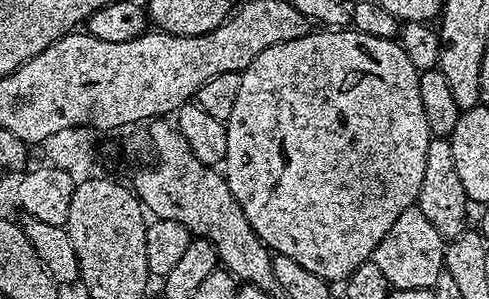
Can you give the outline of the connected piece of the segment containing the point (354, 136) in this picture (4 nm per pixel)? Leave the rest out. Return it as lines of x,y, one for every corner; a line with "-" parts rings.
323,27
297,39
282,41
273,47
265,47
265,51
261,51
261,55
257,55
257,59
249,63
249,67
241,74
241,87
237,90
233,115
229,115
225,123
229,139
225,176
229,191
233,191
237,203
241,203
241,211
245,211
245,219
249,219
253,231
268,249
281,255
289,255
289,259
301,263
305,271
321,275
321,279
328,283
346,282
347,277
353,275
357,267
361,267
361,263
371,260
371,252
375,250
377,243
381,243
381,239
385,239
385,231
393,227
397,215
401,215
401,211
416,204
419,199
421,175
425,175
425,151
429,151
432,138
418,90
420,74
420,70
409,63
409,55
405,55
398,40
362,34
352,27

